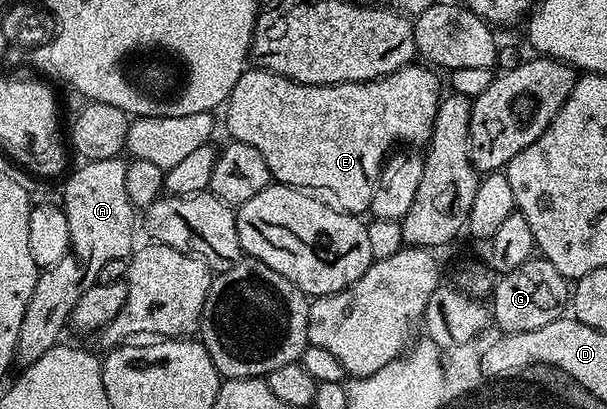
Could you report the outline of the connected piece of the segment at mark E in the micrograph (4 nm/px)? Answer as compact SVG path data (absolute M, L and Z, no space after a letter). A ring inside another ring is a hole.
M409 65L365 83L335 83L321 87L295 83L278 73L246 69L242 77L238 77L238 85L234 85L222 108L224 123L235 142L254 145L254 149L266 157L266 165L275 182L309 193L329 191L331 202L339 210L363 216L368 211L370 197L374 197L384 161L393 148L397 145L424 145L432 135L442 90L436 80L437 72L431 66L416 66Z

